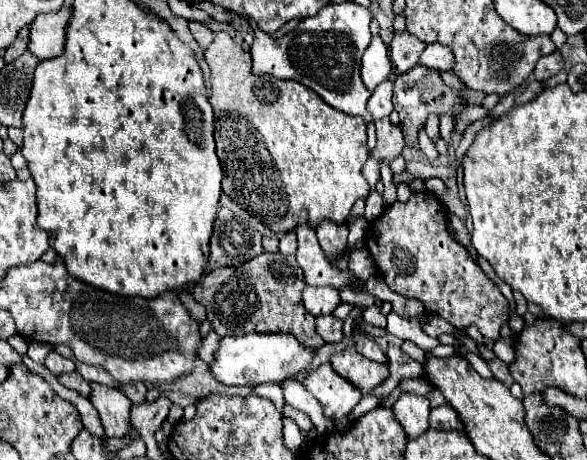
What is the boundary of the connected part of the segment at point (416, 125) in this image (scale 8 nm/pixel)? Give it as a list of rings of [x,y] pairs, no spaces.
[[[414,65],[410,71],[396,77],[396,81],[394,81],[394,99],[392,101],[394,101],[394,109],[400,115],[402,135],[406,139],[408,147],[418,145],[418,133],[420,133],[420,129],[424,129],[426,119],[428,119],[430,113],[436,113],[436,115],[452,113],[454,117],[458,117],[458,113],[462,113],[468,107],[466,99],[452,93],[450,87],[442,81],[440,71],[424,67],[424,65]]]

